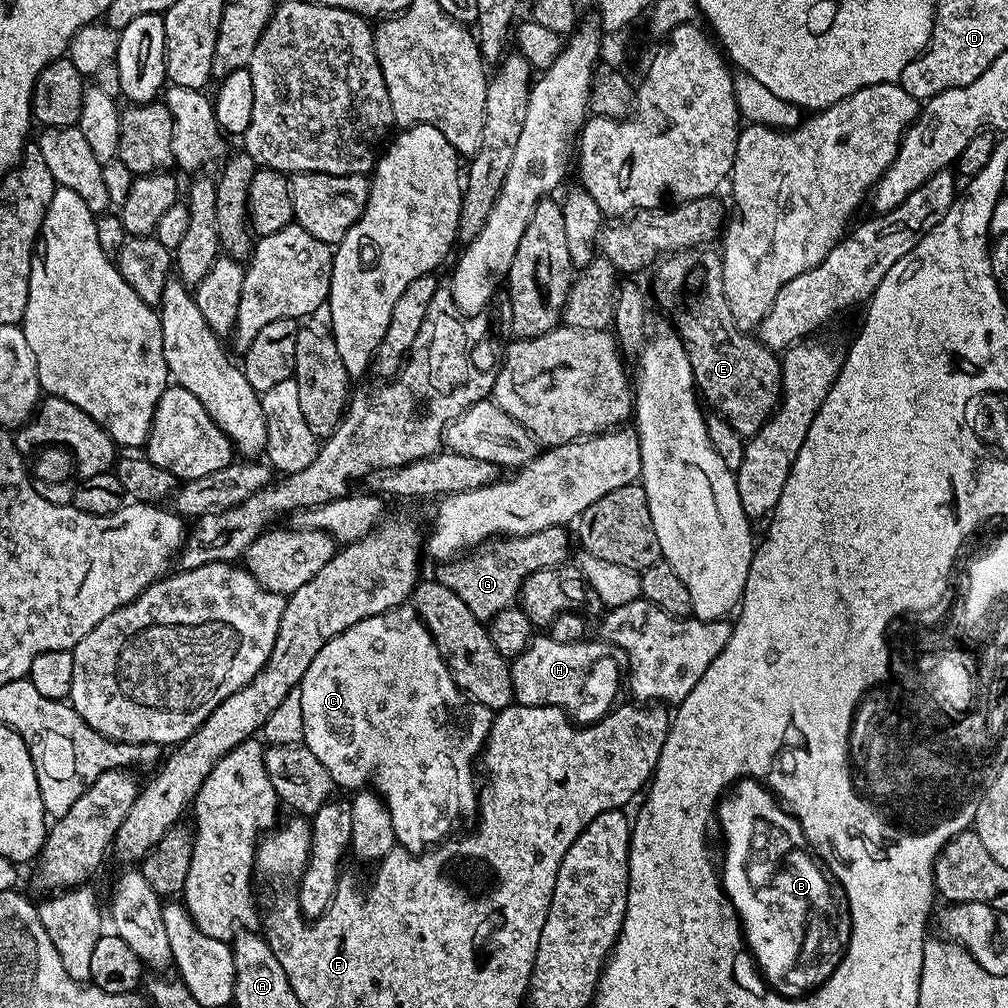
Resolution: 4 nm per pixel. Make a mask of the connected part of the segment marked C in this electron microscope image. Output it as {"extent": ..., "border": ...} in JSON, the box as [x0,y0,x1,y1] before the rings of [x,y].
{"extent":[299,602,493,853],"border":[[[405,602],[399,608],[392,608],[377,616],[366,618],[354,626],[350,626],[342,634],[330,638],[318,654],[314,654],[314,662],[306,670],[299,689],[300,701],[302,702],[302,726],[304,727],[304,747],[330,770],[330,778],[333,785],[351,790],[360,790],[371,785],[382,797],[386,810],[390,810],[390,822],[394,822],[394,834],[399,847],[414,853],[421,853],[429,846],[435,846],[449,835],[448,832],[456,824],[459,816],[468,816],[478,808],[478,784],[472,781],[472,756],[479,757],[486,741],[488,731],[492,728],[493,709],[482,706],[477,700],[470,699],[464,691],[454,682],[452,672],[448,664],[440,657],[440,651],[436,640],[430,634],[430,630],[424,624],[424,619],[416,611],[411,603]]]}

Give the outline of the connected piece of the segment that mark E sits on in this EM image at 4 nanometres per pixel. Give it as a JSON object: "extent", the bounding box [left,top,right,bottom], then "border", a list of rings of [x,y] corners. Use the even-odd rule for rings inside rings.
{"extent":[656,246,784,438],"border":[[[701,246],[669,255],[663,261],[665,264],[659,265],[656,292],[669,318],[676,320],[680,316],[678,335],[686,346],[696,386],[703,399],[716,407],[713,409],[734,426],[739,436],[751,438],[780,403],[780,383],[784,378],[780,372],[782,360],[759,339],[741,332],[734,322],[730,302],[726,302],[726,286],[722,286],[721,253],[714,249]]]}

